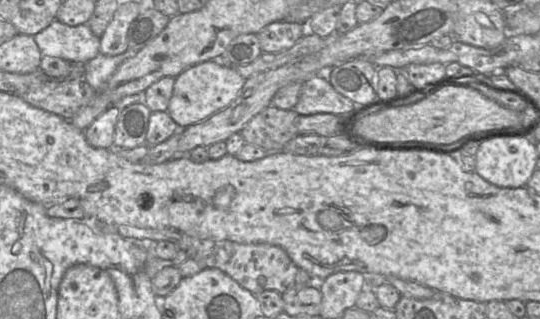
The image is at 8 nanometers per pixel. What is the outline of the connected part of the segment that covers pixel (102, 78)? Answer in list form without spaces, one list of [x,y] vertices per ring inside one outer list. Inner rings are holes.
[[[127,50],[126,52],[116,56],[99,54],[94,59],[84,64],[83,78],[97,93],[101,92],[106,87],[109,78],[117,68],[137,52],[138,51]]]

